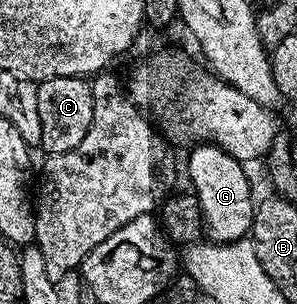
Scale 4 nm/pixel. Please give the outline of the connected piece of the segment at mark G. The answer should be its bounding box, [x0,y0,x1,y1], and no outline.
[187,143,255,243]

